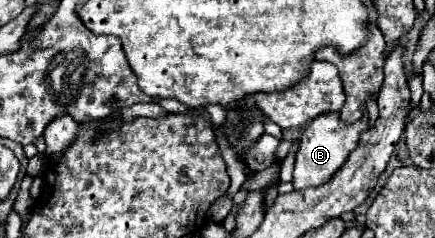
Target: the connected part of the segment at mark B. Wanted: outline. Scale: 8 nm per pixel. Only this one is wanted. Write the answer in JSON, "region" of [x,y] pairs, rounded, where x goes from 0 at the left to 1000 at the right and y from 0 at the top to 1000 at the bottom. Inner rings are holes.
{"region":[[[749,471],[740,487],[726,487],[699,546],[690,580],[690,630],[680,647],[680,706],[676,706],[676,798],[694,798],[703,782],[740,782],[749,773],[763,731],[800,672],[805,639],[823,613],[828,563],[851,538],[846,479],[837,479],[832,504],[814,521],[786,521],[782,471]]]}

